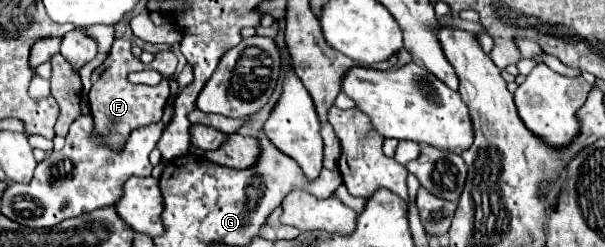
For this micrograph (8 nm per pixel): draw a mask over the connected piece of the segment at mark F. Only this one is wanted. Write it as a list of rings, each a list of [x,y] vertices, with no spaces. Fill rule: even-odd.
[[[116,39],[112,43],[112,51],[110,51],[108,59],[102,63],[102,67],[98,67],[92,73],[92,87],[88,93],[90,111],[92,111],[92,119],[94,119],[94,133],[100,137],[102,143],[106,143],[110,149],[118,151],[118,149],[122,149],[122,145],[126,143],[126,137],[134,129],[146,127],[150,123],[158,123],[162,119],[162,111],[164,111],[164,105],[168,101],[168,95],[170,95],[168,77],[174,75],[176,65],[178,65],[178,59],[168,49],[158,51],[156,59],[150,65],[144,65],[140,59],[136,59],[130,53],[130,41],[128,39]],[[142,69],[154,69],[154,71],[162,73],[164,79],[156,87],[132,85],[128,81],[128,73],[130,71],[142,71]]]

